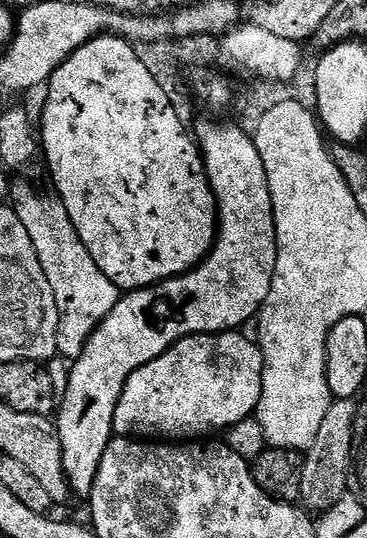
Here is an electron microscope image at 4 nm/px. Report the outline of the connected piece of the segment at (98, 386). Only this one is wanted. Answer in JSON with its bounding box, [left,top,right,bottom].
[54,118,276,497]

